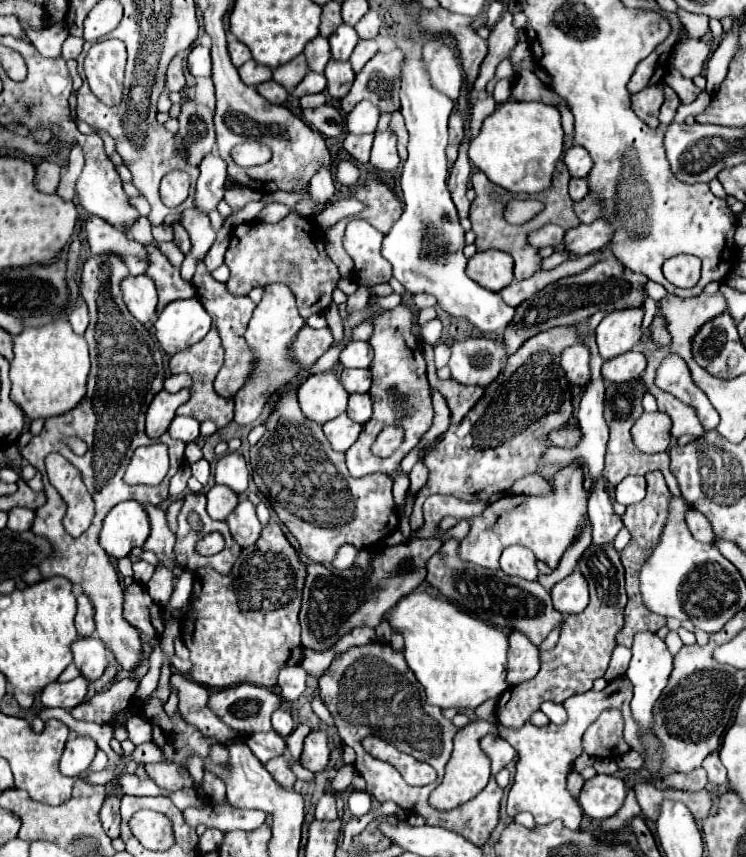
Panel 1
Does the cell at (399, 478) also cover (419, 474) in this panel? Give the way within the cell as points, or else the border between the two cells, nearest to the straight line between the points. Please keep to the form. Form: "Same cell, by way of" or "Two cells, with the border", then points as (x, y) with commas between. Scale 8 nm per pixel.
Two cells, with the border (406, 502), (406, 493), (408, 492), (410, 484), (409, 474)

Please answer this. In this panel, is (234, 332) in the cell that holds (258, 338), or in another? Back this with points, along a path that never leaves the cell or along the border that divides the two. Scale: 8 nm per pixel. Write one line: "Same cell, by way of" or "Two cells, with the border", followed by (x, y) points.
Two cells, with the border (234, 398), (247, 385), (247, 382), (251, 380), (251, 374), (256, 366), (256, 354), (245, 338), (245, 332), (256, 304)

